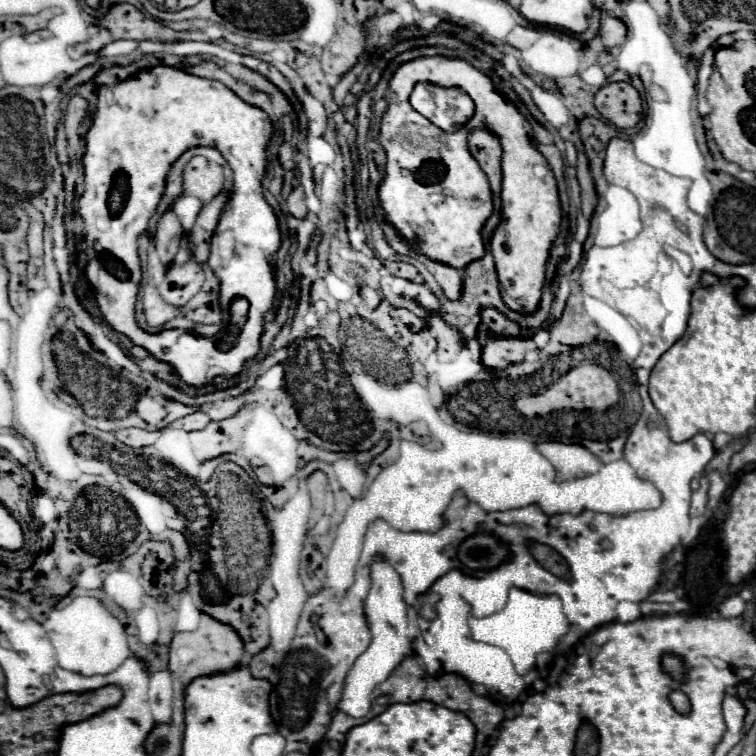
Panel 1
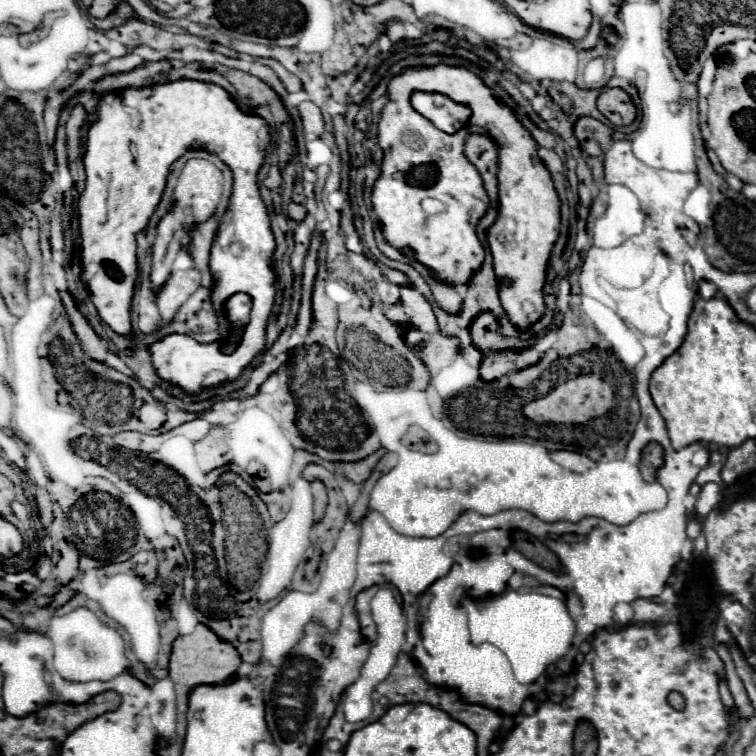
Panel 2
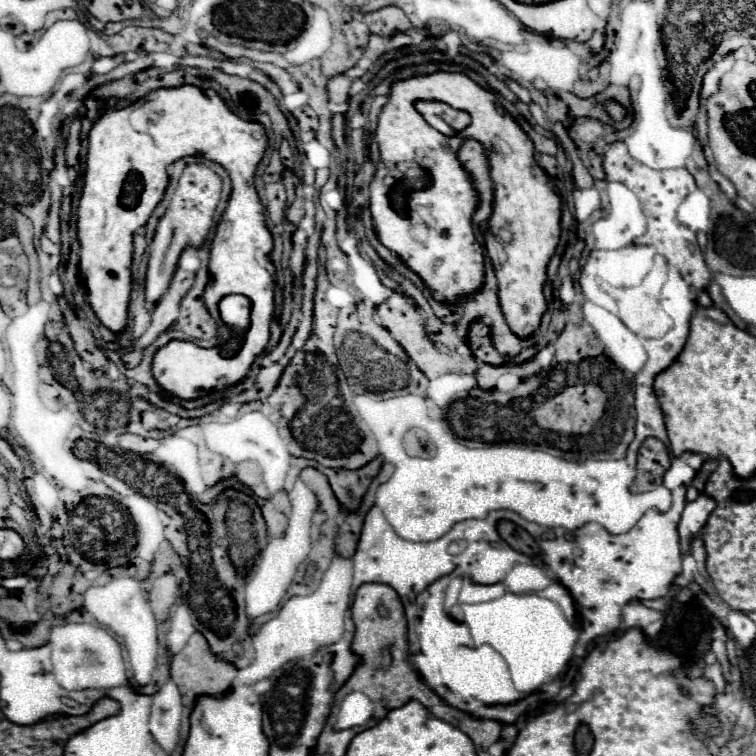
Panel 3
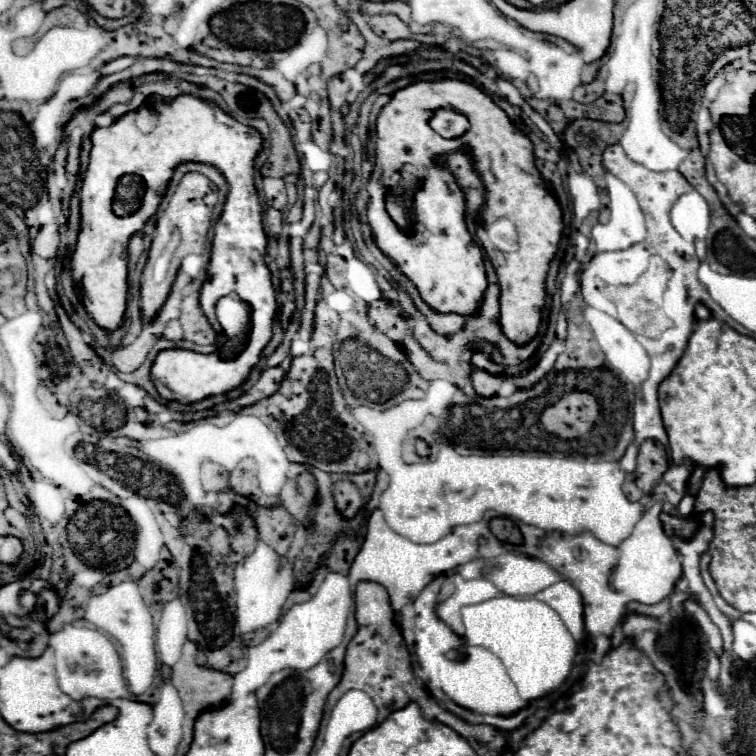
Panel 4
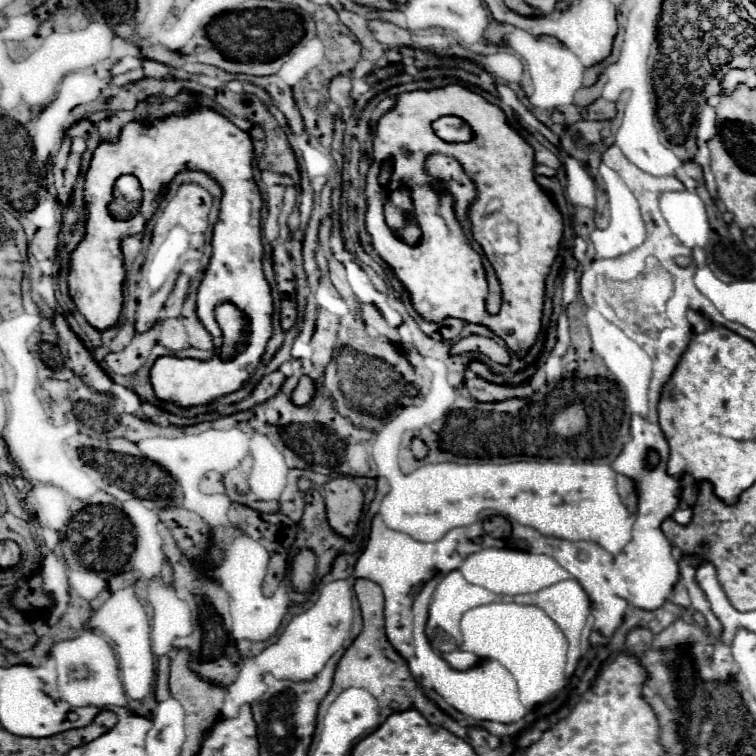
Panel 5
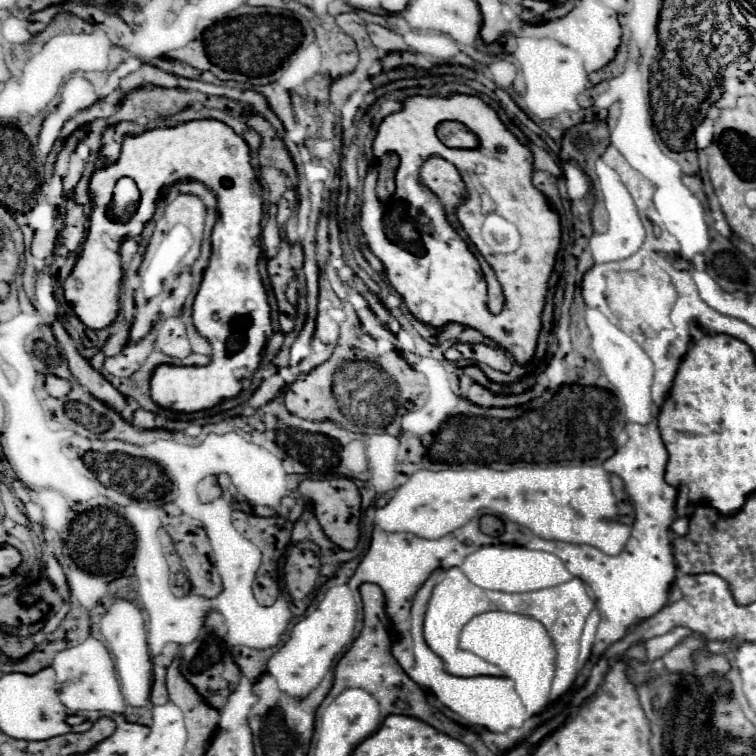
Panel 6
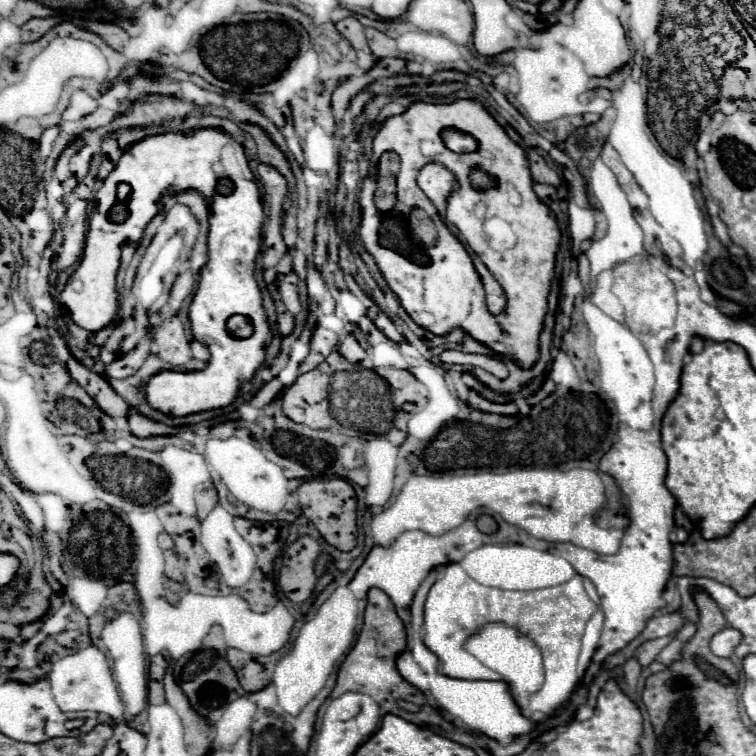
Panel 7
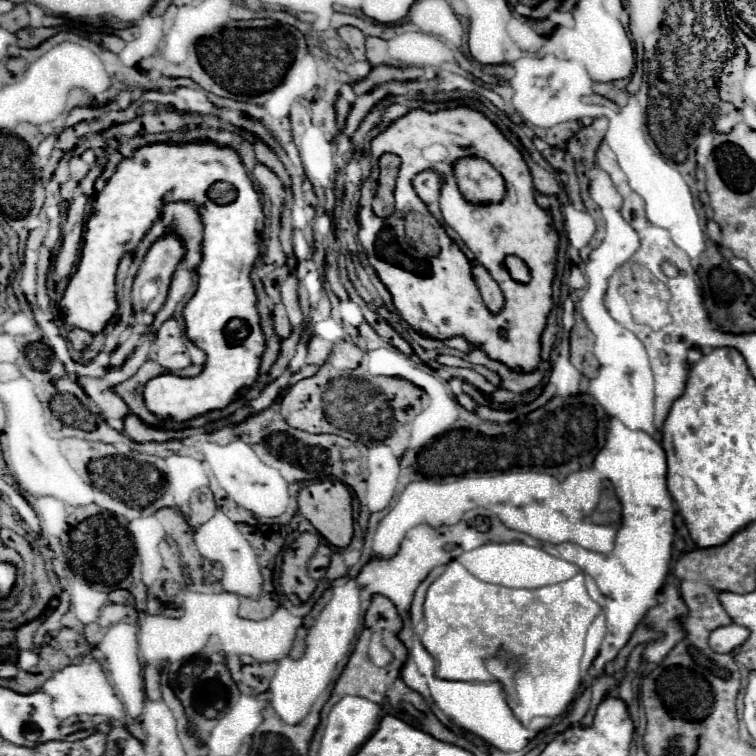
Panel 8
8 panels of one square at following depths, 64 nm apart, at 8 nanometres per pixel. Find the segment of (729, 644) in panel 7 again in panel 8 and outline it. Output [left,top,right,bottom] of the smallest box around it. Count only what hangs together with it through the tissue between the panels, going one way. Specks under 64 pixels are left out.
[708,622,750,654]

